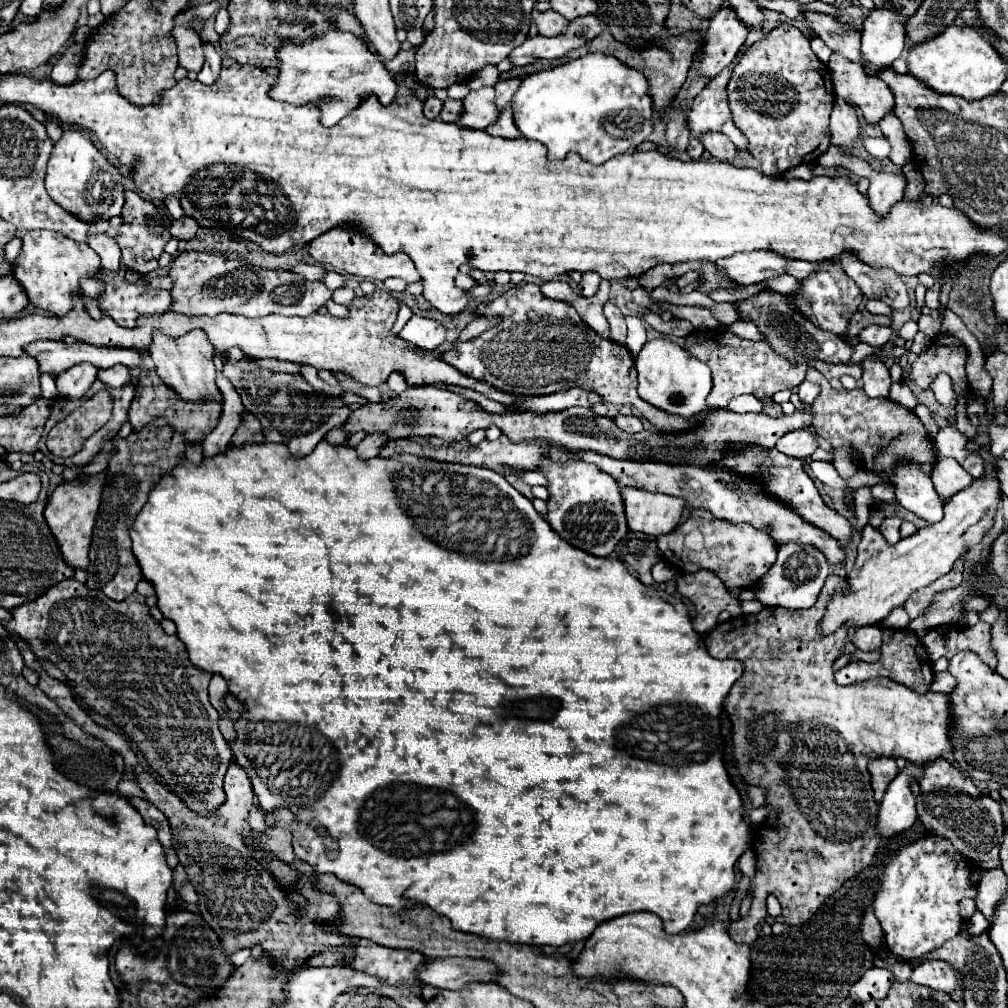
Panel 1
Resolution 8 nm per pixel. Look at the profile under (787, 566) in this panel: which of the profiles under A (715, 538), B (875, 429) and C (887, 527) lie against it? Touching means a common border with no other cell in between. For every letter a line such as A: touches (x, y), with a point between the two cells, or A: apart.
A: touches (769, 567)
B: apart
C: apart

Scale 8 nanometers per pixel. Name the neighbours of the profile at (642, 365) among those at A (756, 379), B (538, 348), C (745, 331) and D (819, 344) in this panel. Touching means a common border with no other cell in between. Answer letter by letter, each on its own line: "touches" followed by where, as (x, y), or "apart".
A: touches (710, 373)
B: touches (652, 404)
C: apart
D: apart

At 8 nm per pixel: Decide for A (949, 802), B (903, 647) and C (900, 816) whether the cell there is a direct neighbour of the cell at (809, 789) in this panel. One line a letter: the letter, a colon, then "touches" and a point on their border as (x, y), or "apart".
A: touches (933, 759)
B: touches (879, 677)
C: touches (875, 825)

